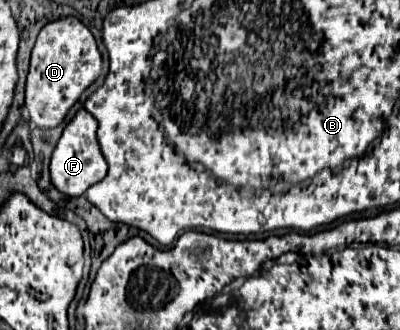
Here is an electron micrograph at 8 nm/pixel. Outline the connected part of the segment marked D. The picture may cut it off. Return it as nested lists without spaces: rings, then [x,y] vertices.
[[[67,16],[41,28],[31,52],[31,68],[25,88],[25,108],[37,128],[59,126],[79,96],[101,76],[103,62],[97,42],[79,18]]]

